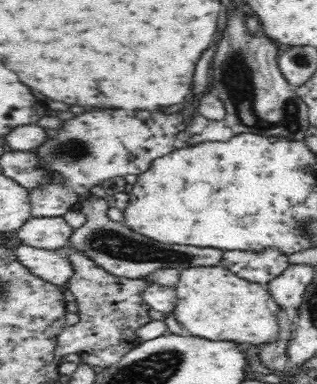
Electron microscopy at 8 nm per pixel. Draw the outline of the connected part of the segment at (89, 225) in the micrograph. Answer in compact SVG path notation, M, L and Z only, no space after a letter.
M87 198L80 202L77 210L86 215L86 222L80 228L73 229L69 252L86 256L96 268L116 277L128 280L145 278L161 268L178 268L181 271L194 267L214 267L222 258L223 251L213 248L190 248L190 246L172 246L154 242L139 232L132 230L125 222L114 222L108 215L110 207L104 199Z

